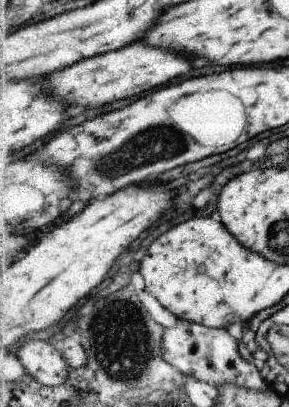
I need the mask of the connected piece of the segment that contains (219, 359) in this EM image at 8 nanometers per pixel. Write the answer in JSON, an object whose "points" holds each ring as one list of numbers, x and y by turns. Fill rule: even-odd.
{"points":[[179,319,174,328,167,328,164,341,164,358,187,376,198,377,211,385,238,385,247,389,270,391,265,377,260,376,258,368,242,356,240,342,228,332,228,329,217,329,194,321]]}

